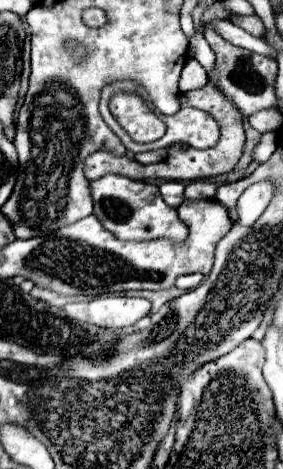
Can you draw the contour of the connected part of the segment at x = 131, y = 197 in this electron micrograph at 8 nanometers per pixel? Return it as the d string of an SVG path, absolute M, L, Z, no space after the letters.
M111 174L111 176L103 176L89 182L89 188L95 202L93 214L101 220L103 228L109 230L115 238L127 240L127 242L145 242L145 240L165 238L175 244L181 244L187 240L189 228L179 220L177 210L161 202L161 196L155 184Z

